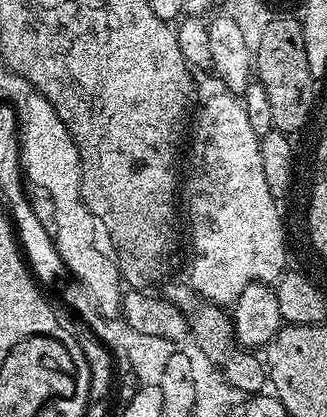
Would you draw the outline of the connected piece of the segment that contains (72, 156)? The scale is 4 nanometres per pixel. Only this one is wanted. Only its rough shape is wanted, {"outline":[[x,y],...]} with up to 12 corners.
{"outline":[[37,91],[18,122],[26,181],[47,190],[66,273],[118,319],[125,286],[79,194],[81,156]]}

